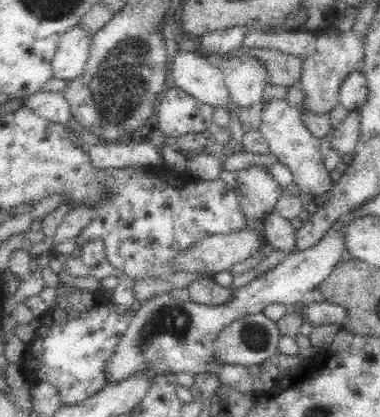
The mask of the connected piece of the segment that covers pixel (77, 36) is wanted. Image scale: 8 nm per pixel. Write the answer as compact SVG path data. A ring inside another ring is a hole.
M79 24L64 32L59 39L55 57L51 61L51 68L53 77L72 80L83 73L95 34Z

